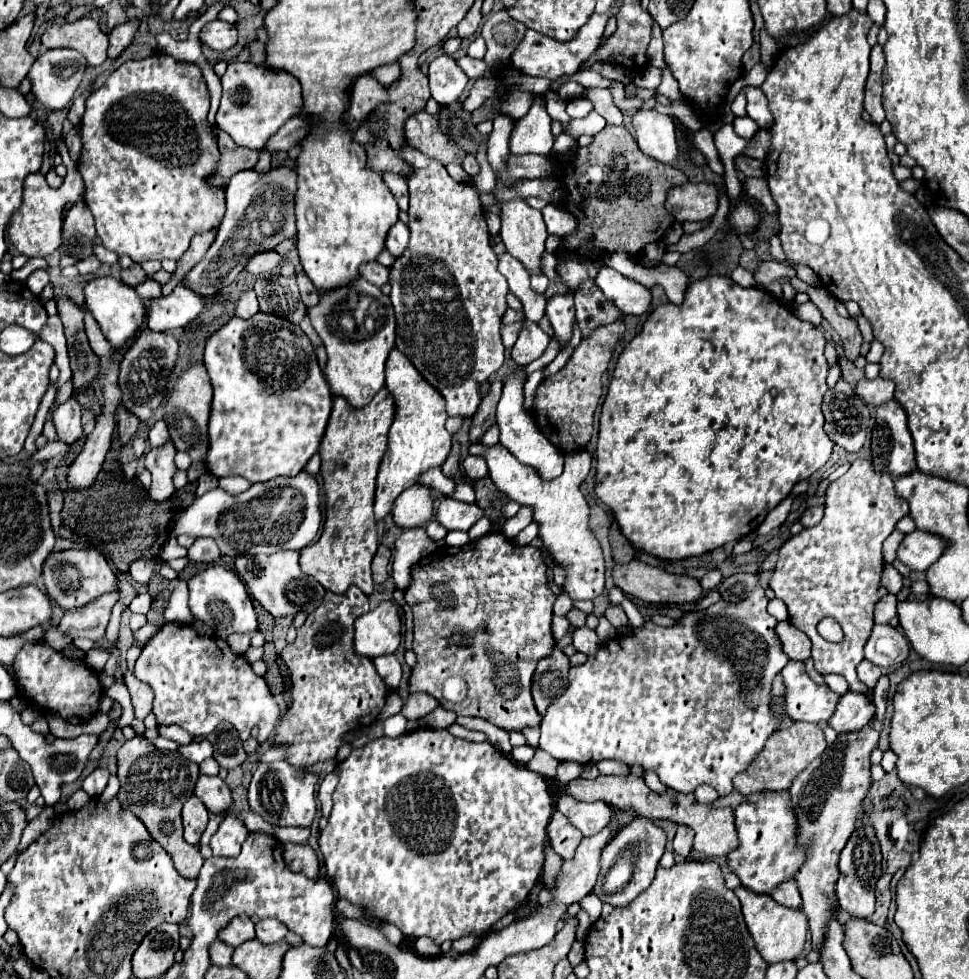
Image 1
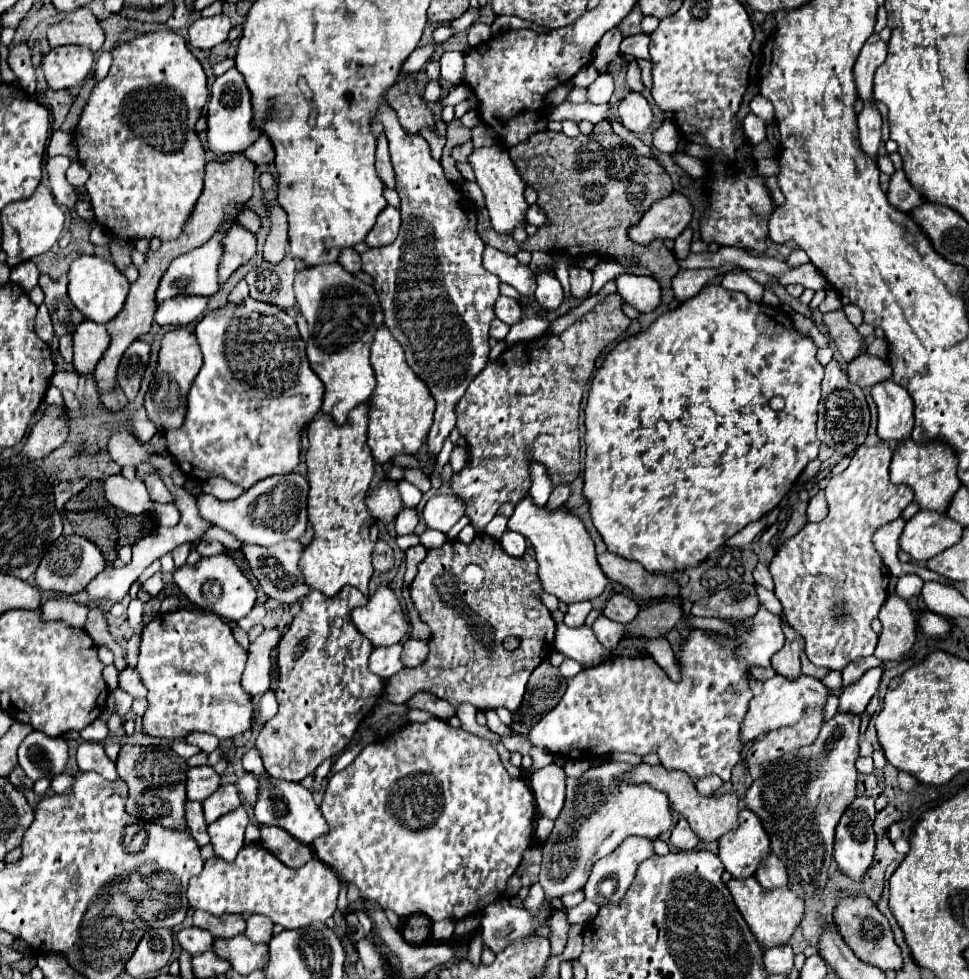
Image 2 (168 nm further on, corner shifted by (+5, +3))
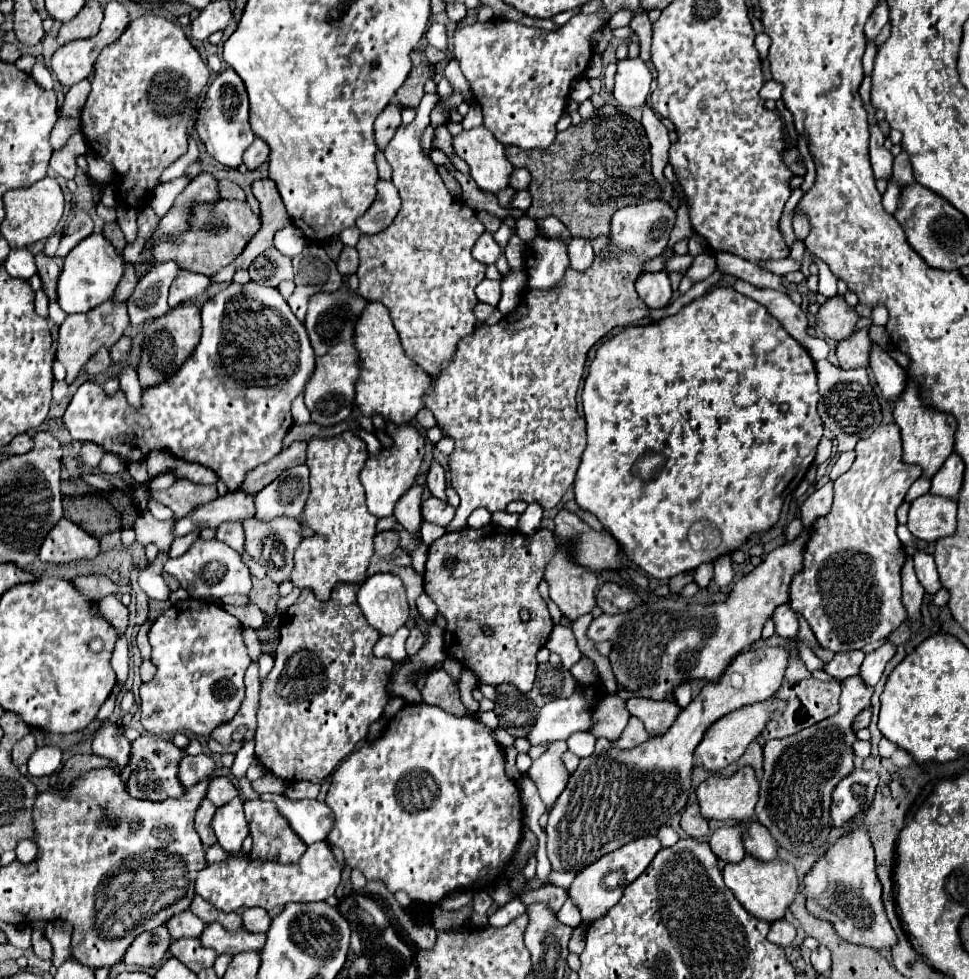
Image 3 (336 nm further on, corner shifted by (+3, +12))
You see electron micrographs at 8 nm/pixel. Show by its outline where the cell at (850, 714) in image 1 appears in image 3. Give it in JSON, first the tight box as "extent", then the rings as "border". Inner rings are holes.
{"extent":[861,641,895,687],"border":[[[885,641],[881,647],[877,647],[873,653],[865,655],[865,661],[861,665],[861,677],[865,679],[865,685],[873,687],[877,685],[877,681],[883,675],[883,669],[887,665],[887,661],[895,655],[895,645],[893,641]]]}

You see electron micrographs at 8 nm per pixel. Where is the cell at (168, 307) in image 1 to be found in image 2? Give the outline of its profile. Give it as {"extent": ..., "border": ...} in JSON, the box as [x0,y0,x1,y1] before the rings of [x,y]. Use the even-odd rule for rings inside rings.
{"extent":[155,296,207,326],"border":[[[175,296],[157,306],[155,322],[159,326],[189,326],[199,320],[205,310],[207,298],[203,296]]]}

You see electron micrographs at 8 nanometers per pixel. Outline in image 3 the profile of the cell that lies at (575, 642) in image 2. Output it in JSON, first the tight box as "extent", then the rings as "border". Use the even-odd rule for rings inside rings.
{"extent":[589,529,811,701],"border":[[[803,529],[799,537],[795,537],[791,543],[781,545],[773,549],[765,561],[753,569],[749,575],[739,579],[729,597],[721,603],[687,603],[687,601],[675,601],[675,599],[663,599],[655,603],[643,603],[631,611],[623,611],[619,615],[601,615],[593,619],[589,627],[589,639],[595,643],[611,641],[611,653],[609,663],[613,669],[613,675],[625,691],[635,693],[635,697],[653,699],[653,701],[665,701],[669,693],[675,691],[677,685],[687,681],[719,681],[729,663],[739,655],[743,649],[751,647],[757,639],[761,639],[761,631],[767,619],[773,617],[773,611],[789,601],[789,585],[793,577],[803,569],[803,553],[807,547],[807,541],[811,537],[809,529]]]}

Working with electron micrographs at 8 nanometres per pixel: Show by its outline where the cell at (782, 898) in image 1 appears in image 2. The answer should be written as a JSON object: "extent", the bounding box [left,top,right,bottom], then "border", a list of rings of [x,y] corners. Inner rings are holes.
{"extent":[755,854,789,890],"border":[[[773,854],[763,862],[763,868],[759,868],[759,872],[755,872],[755,878],[767,890],[789,888],[789,880],[787,880],[787,872],[783,868],[783,862]]]}

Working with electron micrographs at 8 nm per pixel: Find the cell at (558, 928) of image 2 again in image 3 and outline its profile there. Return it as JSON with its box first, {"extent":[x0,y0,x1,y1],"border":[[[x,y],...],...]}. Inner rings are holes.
{"extent":[519,883,567,911],"border":[[[545,883],[545,885],[539,887],[539,889],[531,889],[531,891],[523,893],[519,899],[521,899],[525,905],[535,903],[535,901],[543,901],[543,903],[549,903],[549,905],[553,907],[553,911],[559,911],[561,905],[567,901],[567,891],[565,891],[563,887]]]}

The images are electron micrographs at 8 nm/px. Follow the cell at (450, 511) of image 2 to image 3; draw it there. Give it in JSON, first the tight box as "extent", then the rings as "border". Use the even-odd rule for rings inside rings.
{"extent":[421,497,455,527],"border":[[[429,497],[421,505],[421,515],[425,521],[447,527],[447,523],[453,519],[455,509],[449,503],[441,503],[437,497]]]}

